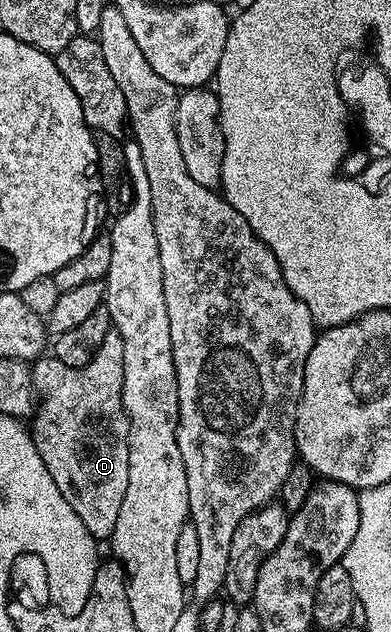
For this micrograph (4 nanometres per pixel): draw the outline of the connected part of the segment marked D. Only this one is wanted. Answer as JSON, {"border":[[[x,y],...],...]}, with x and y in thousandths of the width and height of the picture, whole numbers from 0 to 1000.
{"border":[[[292,525],[269,532],[269,544],[248,557],[248,563],[238,563],[238,570],[228,570],[228,576],[217,576],[207,582],[176,582],[176,576],[156,576],[138,563],[102,563],[87,568],[79,579],[79,600],[95,625],[95,641],[74,668],[79,695],[105,715],[107,726],[115,728],[115,739],[130,739],[130,753],[136,753],[146,772],[156,772],[156,785],[166,785],[166,791],[176,791],[187,810],[197,810],[197,816],[207,818],[210,828],[220,835],[228,835],[228,842],[246,854],[281,853],[284,843],[299,835],[299,816],[309,816],[309,796],[320,791],[320,772],[330,772],[330,671],[335,668],[325,661],[315,638],[317,595],[320,544],[309,544],[309,532]]]}

